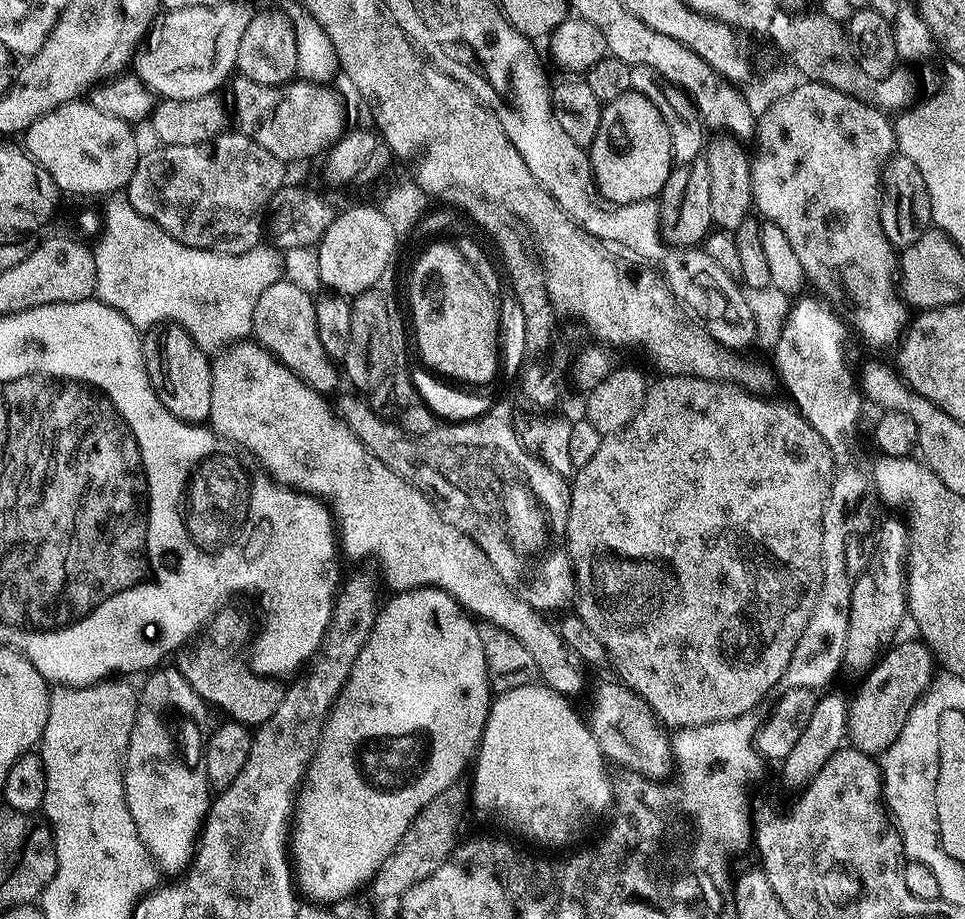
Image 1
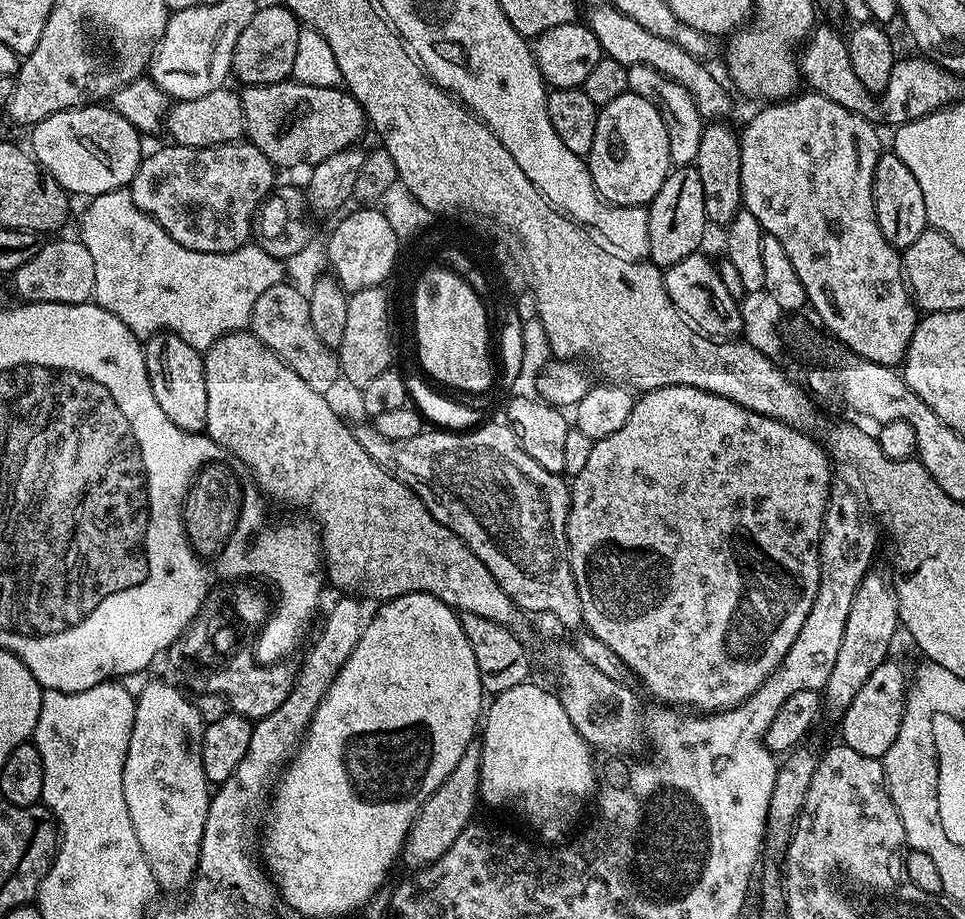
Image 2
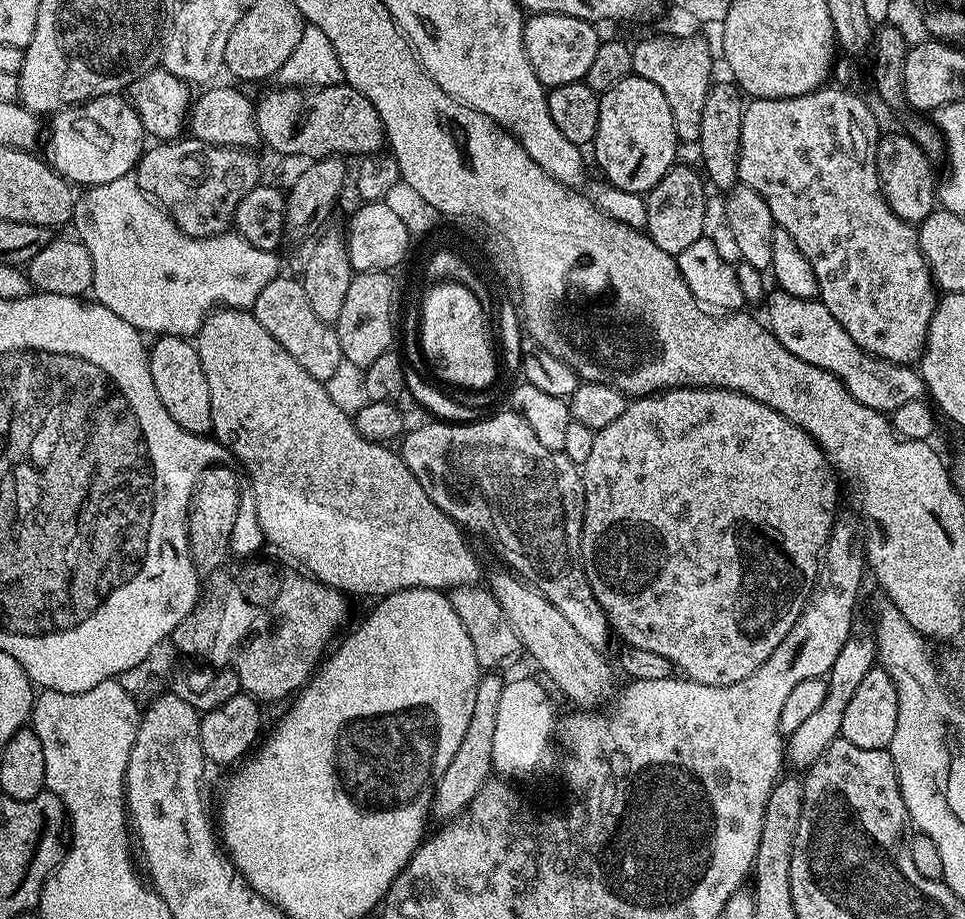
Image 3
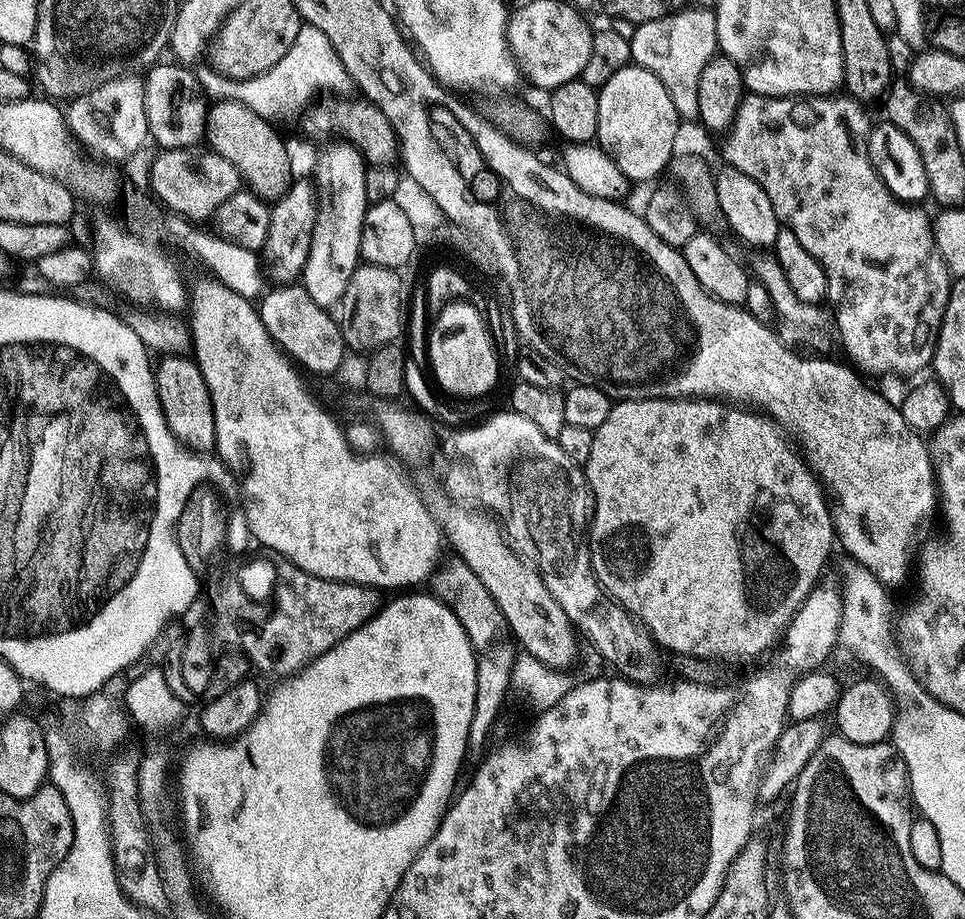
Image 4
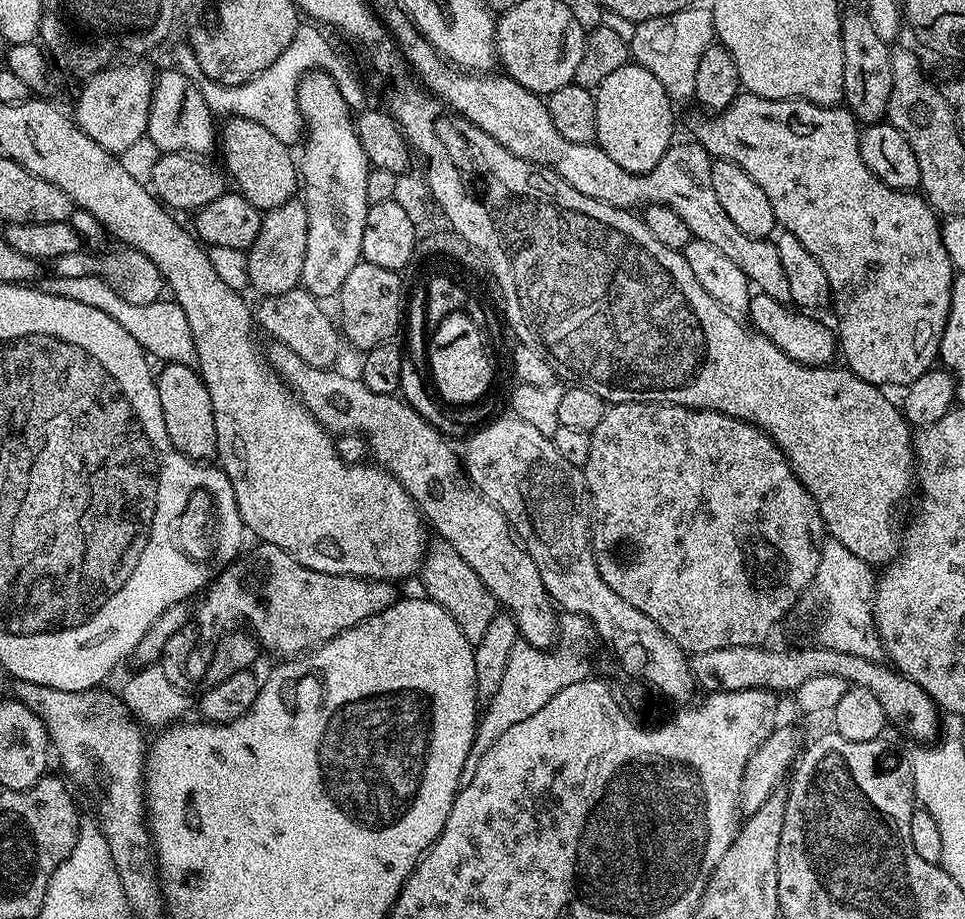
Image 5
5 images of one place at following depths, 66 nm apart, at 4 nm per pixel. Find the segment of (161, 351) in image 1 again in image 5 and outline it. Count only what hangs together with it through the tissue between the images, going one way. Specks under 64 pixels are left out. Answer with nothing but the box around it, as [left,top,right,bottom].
[155,363,218,462]

